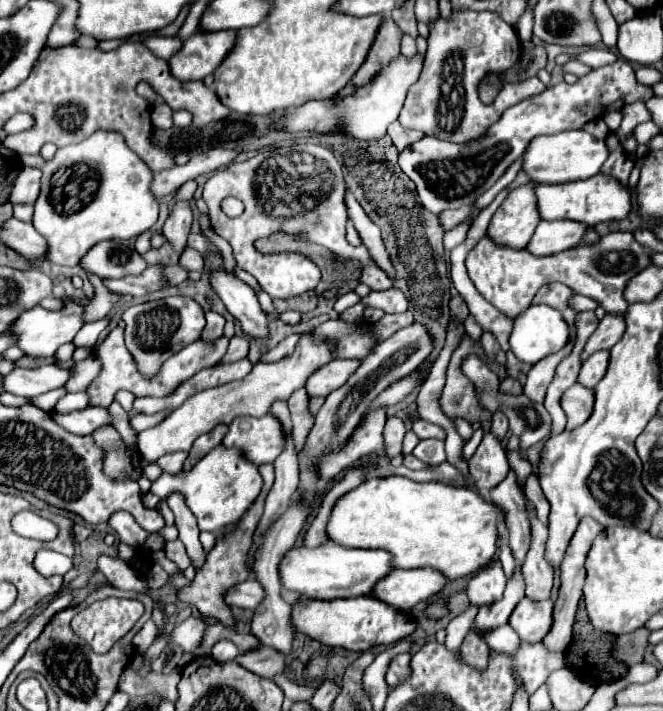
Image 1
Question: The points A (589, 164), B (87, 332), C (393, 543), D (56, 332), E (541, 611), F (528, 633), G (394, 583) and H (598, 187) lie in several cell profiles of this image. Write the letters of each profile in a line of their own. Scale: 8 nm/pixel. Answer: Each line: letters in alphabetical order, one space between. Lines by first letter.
A
B
C
D
E F
G
H

